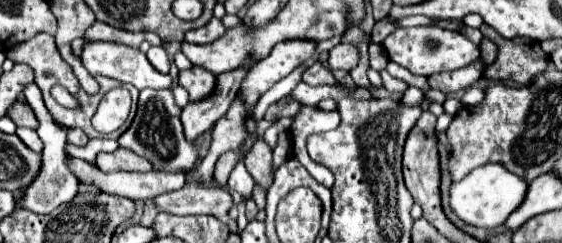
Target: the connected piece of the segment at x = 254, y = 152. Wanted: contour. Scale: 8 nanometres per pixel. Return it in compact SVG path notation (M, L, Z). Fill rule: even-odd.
M257 139L247 153L247 171L251 177L261 183L265 189L269 189L271 181L271 149L263 139Z

